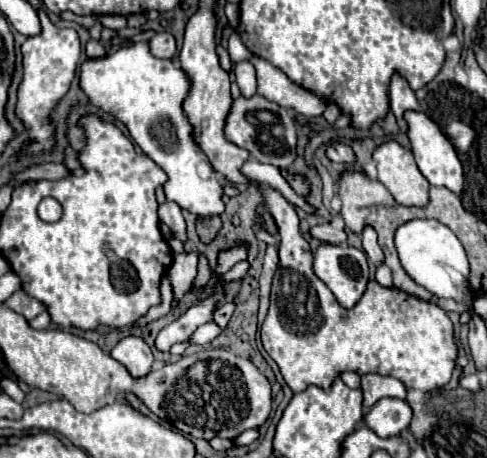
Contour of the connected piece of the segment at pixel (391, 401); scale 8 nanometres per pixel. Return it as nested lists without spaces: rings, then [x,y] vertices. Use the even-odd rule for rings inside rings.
[[[383,398],[377,402],[363,418],[367,428],[371,428],[377,436],[389,438],[397,436],[401,430],[409,428],[409,422],[413,418],[413,410],[407,400],[399,398]]]

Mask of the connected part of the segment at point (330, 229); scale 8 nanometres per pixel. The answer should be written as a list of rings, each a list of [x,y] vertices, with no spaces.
[[[325,222],[325,224],[319,224],[319,226],[311,228],[311,234],[313,234],[313,238],[317,238],[325,244],[347,244],[345,230],[333,226],[331,222]]]

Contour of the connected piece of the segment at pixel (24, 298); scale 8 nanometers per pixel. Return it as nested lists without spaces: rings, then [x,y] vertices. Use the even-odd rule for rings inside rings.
[[[23,290],[15,292],[9,300],[5,300],[5,306],[7,306],[7,308],[11,308],[11,310],[15,310],[17,314],[25,316],[27,320],[35,318],[39,312],[43,312],[43,310],[45,310],[41,302],[37,302],[37,300],[33,300],[33,298],[29,298]]]

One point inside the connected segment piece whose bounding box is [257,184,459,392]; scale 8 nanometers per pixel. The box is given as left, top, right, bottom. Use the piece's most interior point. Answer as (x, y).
(313, 339)

